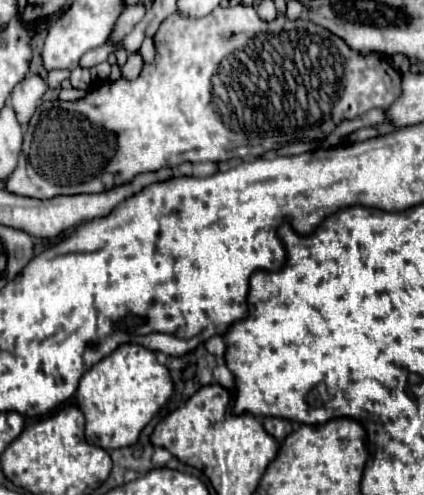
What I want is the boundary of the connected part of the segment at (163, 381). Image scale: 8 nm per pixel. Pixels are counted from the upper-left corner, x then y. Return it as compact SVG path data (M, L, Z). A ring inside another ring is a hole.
M130 343L118 347L80 379L76 403L86 417L86 441L106 451L134 445L140 431L150 423L170 395L170 373L156 361L150 349Z

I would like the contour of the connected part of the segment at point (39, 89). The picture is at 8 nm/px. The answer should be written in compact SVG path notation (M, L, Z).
M28 73L14 87L14 91L12 91L12 107L14 107L22 127L28 125L30 115L36 111L38 103L46 95L46 91L48 91L48 83L40 75L32 75L32 73Z

